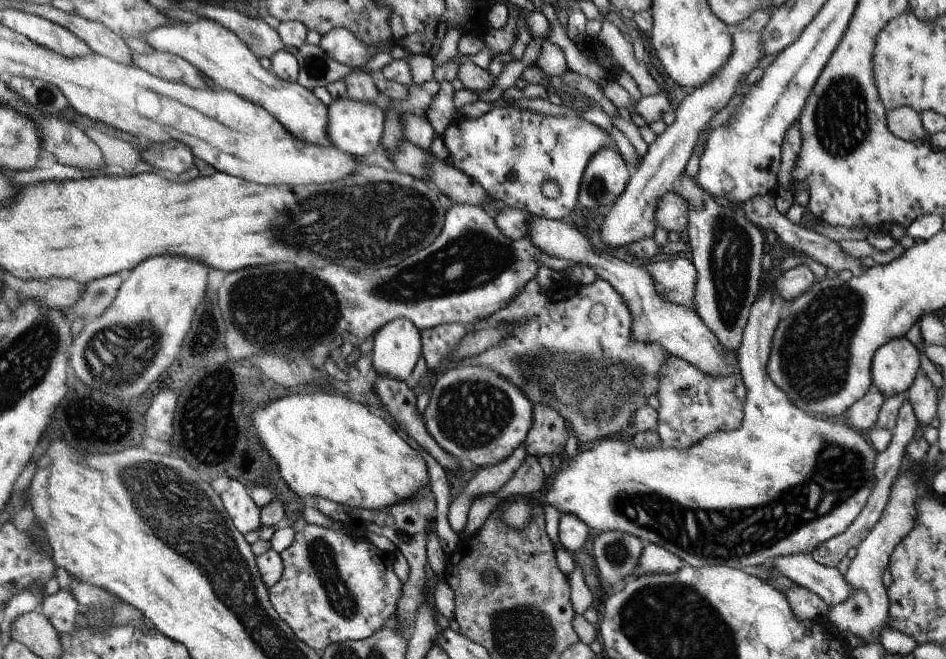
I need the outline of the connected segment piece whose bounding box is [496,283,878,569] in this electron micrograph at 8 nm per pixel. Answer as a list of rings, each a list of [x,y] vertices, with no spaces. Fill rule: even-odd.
[[[766,283],[749,310],[749,317],[745,324],[743,339],[740,348],[737,350],[741,368],[740,375],[747,388],[747,397],[746,402],[744,403],[745,417],[743,418],[743,423],[740,425],[740,428],[735,431],[716,431],[715,433],[710,433],[706,436],[705,440],[694,445],[688,452],[678,452],[678,450],[674,450],[674,448],[672,448],[672,450],[650,450],[650,452],[640,450],[640,452],[638,452],[638,450],[636,450],[632,444],[628,444],[628,442],[624,442],[624,446],[622,446],[622,440],[620,440],[618,436],[602,439],[601,441],[598,441],[600,442],[598,446],[594,444],[592,450],[580,452],[580,454],[576,456],[576,460],[570,460],[564,468],[558,466],[558,464],[553,466],[552,479],[548,480],[548,482],[552,484],[552,490],[550,490],[546,496],[542,496],[540,489],[536,494],[528,496],[528,500],[526,500],[526,496],[524,495],[512,495],[512,497],[503,499],[496,508],[503,510],[503,519],[511,527],[523,529],[533,522],[533,516],[536,515],[534,514],[534,510],[537,510],[538,507],[543,508],[546,503],[550,503],[552,506],[555,506],[561,514],[572,513],[579,516],[580,520],[583,520],[590,528],[594,528],[594,530],[598,530],[598,532],[604,532],[604,530],[620,530],[620,532],[622,532],[622,530],[624,530],[624,532],[628,532],[628,534],[638,536],[640,540],[646,540],[646,544],[654,543],[663,546],[664,548],[668,548],[670,552],[673,552],[678,558],[681,558],[690,566],[706,567],[708,565],[721,564],[737,569],[750,568],[750,566],[760,567],[763,564],[766,564],[766,560],[770,560],[770,558],[777,556],[793,555],[796,553],[808,554],[828,539],[842,534],[852,522],[858,518],[858,515],[866,506],[870,491],[874,486],[875,478],[873,470],[878,452],[865,434],[861,434],[856,429],[850,428],[850,425],[846,424],[846,422],[837,422],[836,419],[826,419],[802,412],[802,410],[789,399],[789,396],[786,396],[786,393],[770,380],[770,377],[766,372],[766,363],[768,362],[769,354],[771,353],[773,334],[780,320],[780,310],[782,310],[782,306],[786,304],[786,301],[787,300],[775,289],[774,283]],[[788,502],[798,502],[798,508],[794,510]]]

